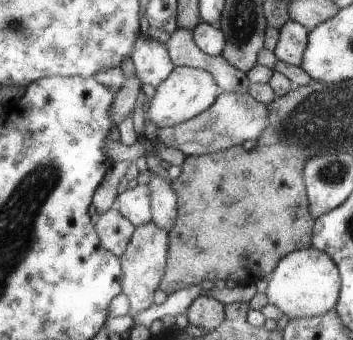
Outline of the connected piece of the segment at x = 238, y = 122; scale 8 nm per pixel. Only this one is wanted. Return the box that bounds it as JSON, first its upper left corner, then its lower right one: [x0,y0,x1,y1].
[158,91,268,156]

